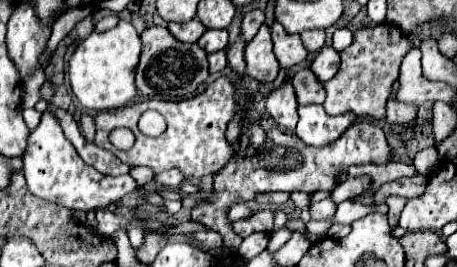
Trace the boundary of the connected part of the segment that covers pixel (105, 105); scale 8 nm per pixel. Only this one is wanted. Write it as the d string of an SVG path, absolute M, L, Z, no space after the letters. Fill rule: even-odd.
M121 20L107 32L93 32L83 40L69 60L69 80L77 100L89 110L111 110L121 108L123 102L131 102L137 94L135 68L141 56L141 38L133 24Z

